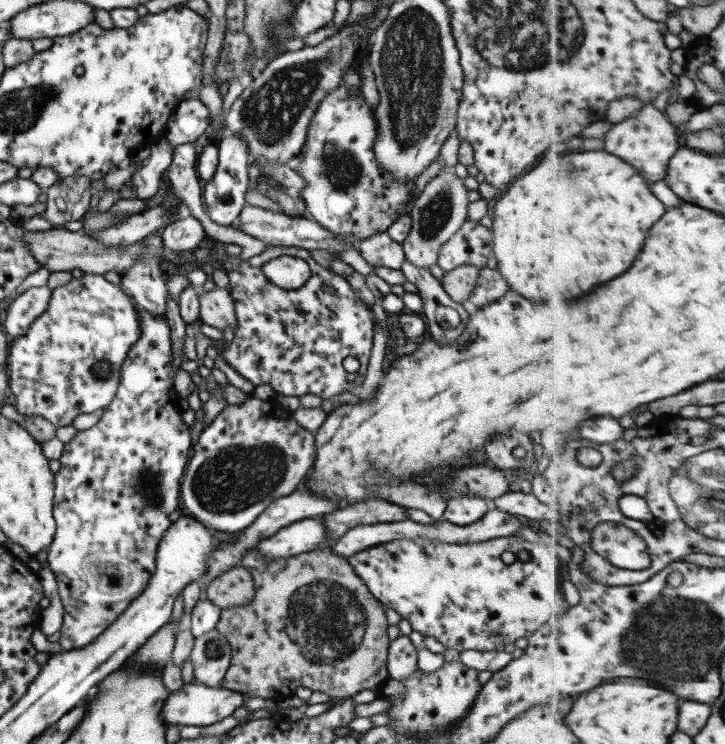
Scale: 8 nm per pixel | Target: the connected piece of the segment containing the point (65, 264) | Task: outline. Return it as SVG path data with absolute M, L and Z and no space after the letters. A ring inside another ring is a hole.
M63 228L50 229L45 232L26 232L22 235L30 254L37 260L40 267L45 267L49 272L73 270L78 268L83 273L101 275L105 272L115 272L119 276L125 274L137 260L141 245L144 242L137 241L126 248L106 248L97 240L92 240L87 235L69 232Z

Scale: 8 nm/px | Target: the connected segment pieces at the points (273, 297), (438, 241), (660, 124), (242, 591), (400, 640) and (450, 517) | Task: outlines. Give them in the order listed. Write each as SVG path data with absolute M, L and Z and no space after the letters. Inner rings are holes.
M269 245L262 254L231 267L226 275L229 284L225 289L234 302L236 326L233 338L223 352L213 348L207 350L209 359L219 355L253 386L269 384L276 393L298 398L303 394L315 394L320 399L341 394L349 390L357 376L365 375L376 320L349 284L318 266L307 250ZM279 256L299 258L308 265L310 278L300 288L278 288L261 273L265 262ZM323 284L331 284L337 290L337 298L317 298L315 294ZM347 356L359 361L359 368L354 373L342 368L342 361Z
M448 168L440 170L423 186L423 190L416 196L411 209L409 209L411 229L400 244L405 260L414 266L427 268L436 263L441 246L467 220L467 204L469 204L467 191L463 185L463 179Z
M649 101L637 111L633 117L627 117L623 121L613 124L604 140L605 148L611 152L625 158L627 162L633 162L633 166L645 170L645 178L649 182L665 180L669 172L669 162L681 148L679 141L679 130L670 121L666 111L661 112Z
M240 564L213 578L205 588L205 598L217 608L235 608L251 604L255 585L249 571Z
M399 635L389 642L387 651L387 676L391 680L405 680L415 672L416 650L409 638Z
M457 496L448 500L441 519L451 524L465 526L479 520L489 509L489 505L481 498Z

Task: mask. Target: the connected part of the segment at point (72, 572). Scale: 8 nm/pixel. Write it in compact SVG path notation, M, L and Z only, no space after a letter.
M135 304L137 311L137 321L139 321L139 338L133 344L128 356L125 358L124 364L119 370L119 384L115 390L115 396L111 398L111 402L103 409L99 420L95 425L75 434L73 440L69 440L67 444L63 443L63 452L59 457L59 469L53 473L54 496L52 499L52 517L55 521L55 532L51 543L46 550L45 560L49 566L49 570L54 574L55 584L57 586L57 594L59 595L62 607L62 623L59 629L60 636L58 643L63 651L83 648L93 642L106 628L119 616L126 606L135 600L147 586L149 578L153 576L155 570L154 556L159 540L161 540L163 532L171 524L177 513L177 504L180 498L179 487L181 474L184 473L183 468L187 464L187 458L191 452L191 438L189 437L189 427L181 420L180 412L177 410L177 404L171 403L167 397L169 389L173 388L171 375L175 375L175 368L170 364L171 354L169 340L169 330L166 318L161 316L151 316L149 312L141 310Z

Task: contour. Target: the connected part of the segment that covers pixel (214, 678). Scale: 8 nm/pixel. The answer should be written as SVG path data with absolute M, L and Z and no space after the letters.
M209 630L194 637L188 659L196 682L219 688L229 666L230 646L217 630Z

